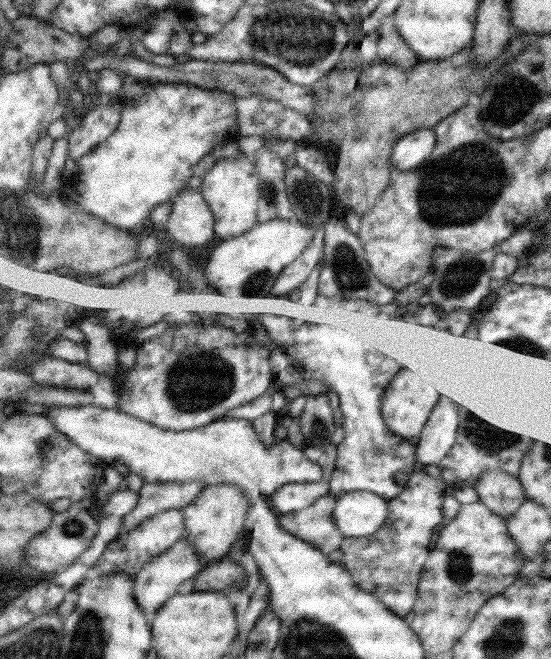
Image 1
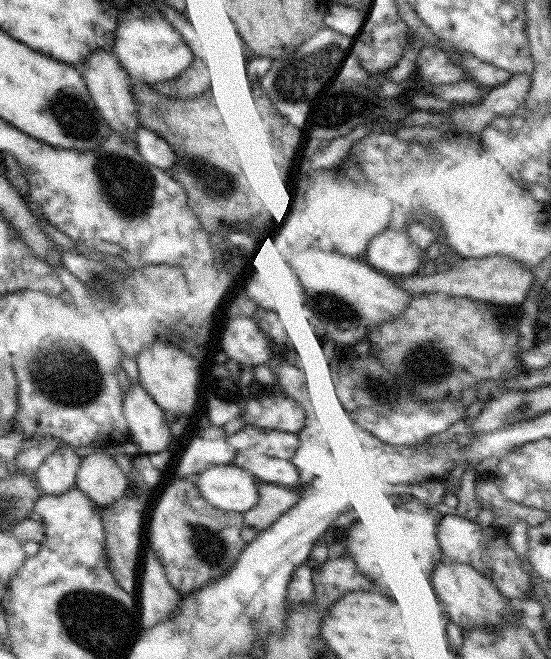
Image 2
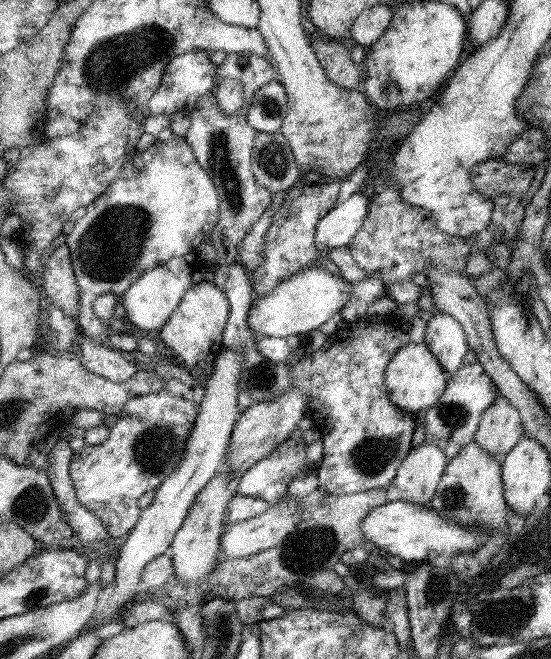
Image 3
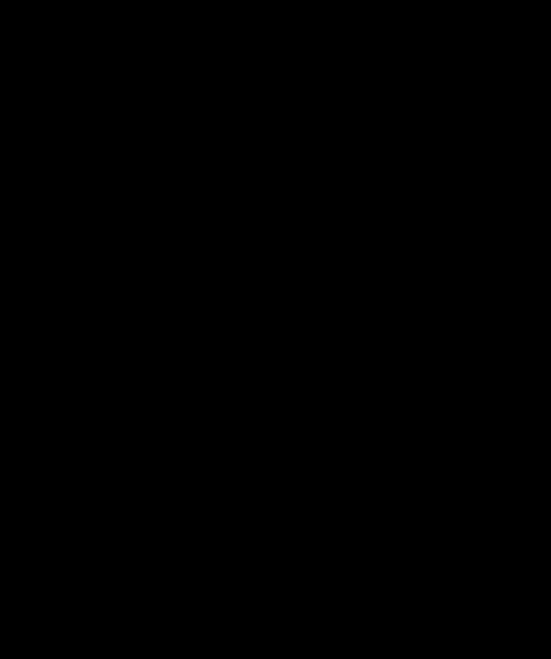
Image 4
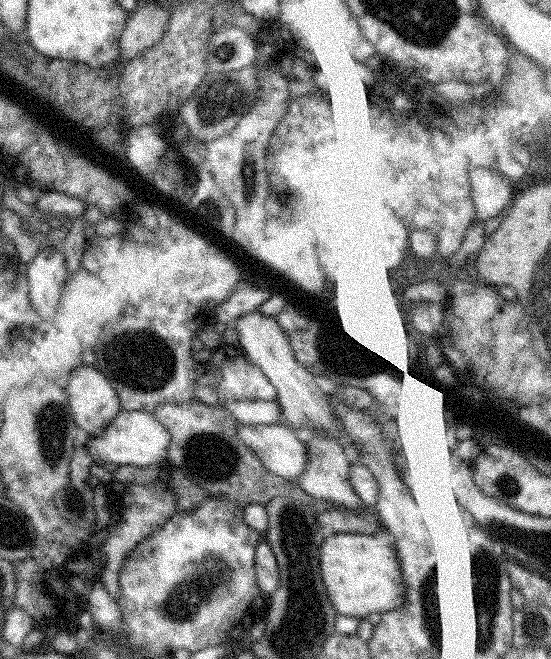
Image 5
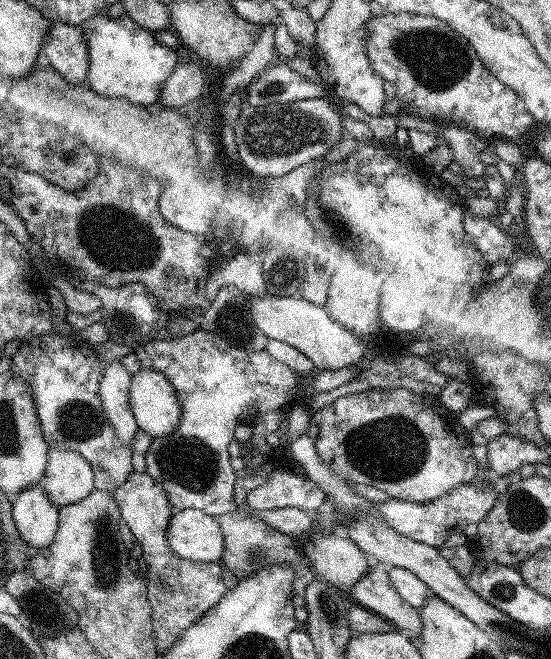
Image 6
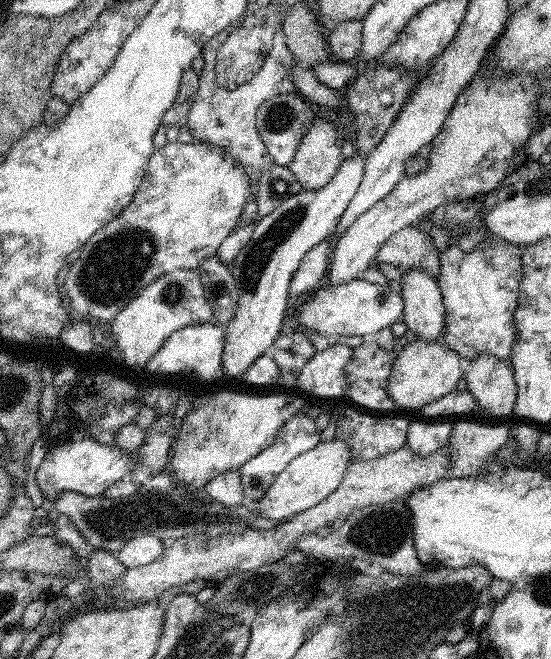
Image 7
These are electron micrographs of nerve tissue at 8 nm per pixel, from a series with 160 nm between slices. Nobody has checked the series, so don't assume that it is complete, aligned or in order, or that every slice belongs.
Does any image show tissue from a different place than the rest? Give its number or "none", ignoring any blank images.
none

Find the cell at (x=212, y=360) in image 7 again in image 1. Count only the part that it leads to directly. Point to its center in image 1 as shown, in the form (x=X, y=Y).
(x=231, y=189)

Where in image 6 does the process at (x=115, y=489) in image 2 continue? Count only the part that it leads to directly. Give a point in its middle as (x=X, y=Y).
(x=69, y=479)

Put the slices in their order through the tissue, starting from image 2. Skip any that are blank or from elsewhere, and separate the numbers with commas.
2, 1, 6, 5, 3, 7

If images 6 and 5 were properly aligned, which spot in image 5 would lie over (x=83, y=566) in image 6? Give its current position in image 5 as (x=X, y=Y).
(x=31, y=477)

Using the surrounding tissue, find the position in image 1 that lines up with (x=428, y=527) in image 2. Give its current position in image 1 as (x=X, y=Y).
(x=189, y=527)

